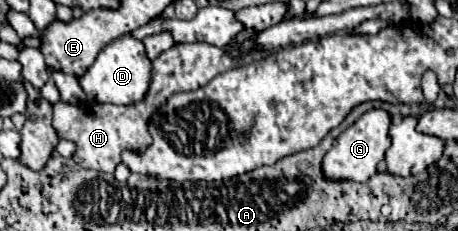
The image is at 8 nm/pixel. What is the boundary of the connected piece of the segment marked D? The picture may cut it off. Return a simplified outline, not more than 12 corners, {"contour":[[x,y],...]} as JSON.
{"contour":[[131,35],[111,41],[79,79],[87,101],[147,95],[151,61]]}

